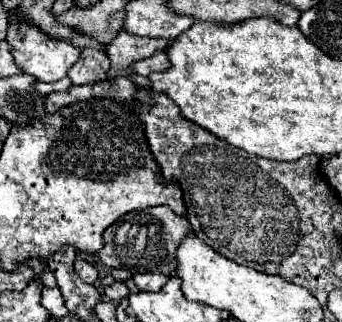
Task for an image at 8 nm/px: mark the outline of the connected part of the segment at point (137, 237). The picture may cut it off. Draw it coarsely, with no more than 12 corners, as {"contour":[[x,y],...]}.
{"contour":[[168,207],[132,211],[94,253],[130,273],[174,273],[188,219]]}

